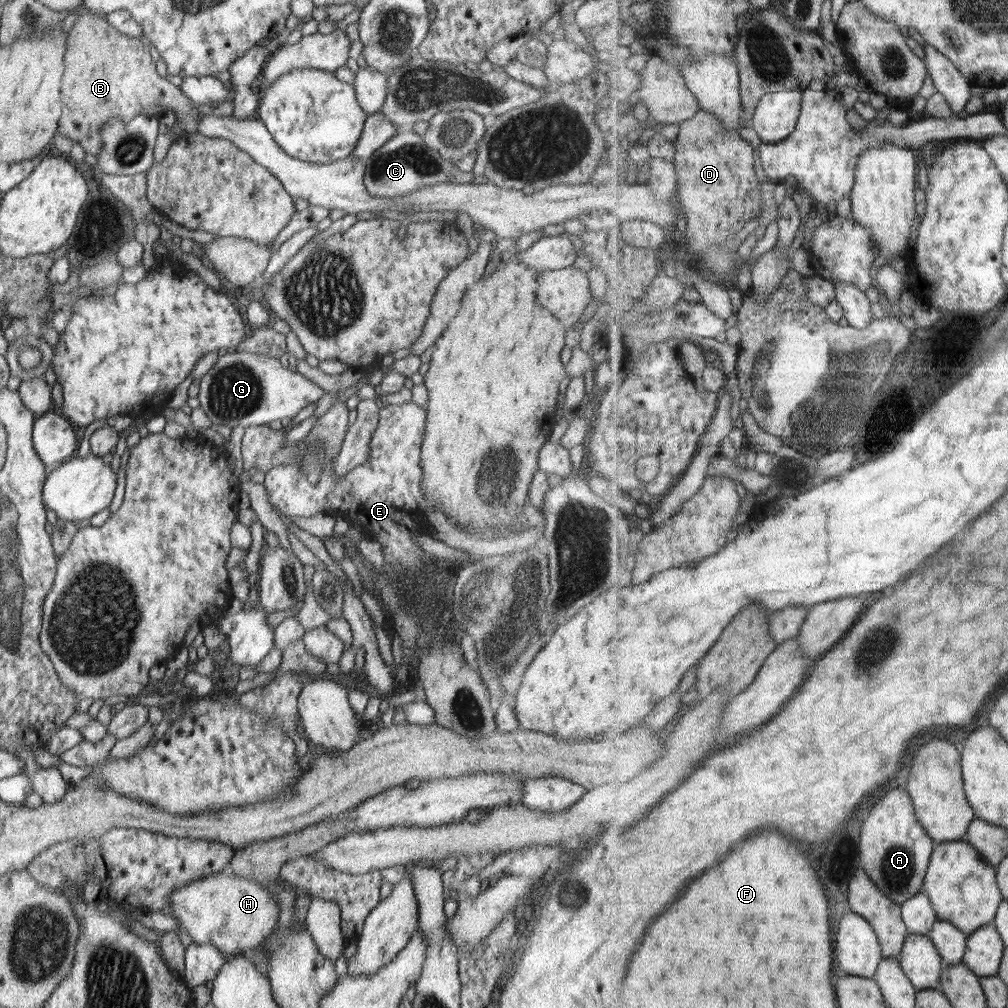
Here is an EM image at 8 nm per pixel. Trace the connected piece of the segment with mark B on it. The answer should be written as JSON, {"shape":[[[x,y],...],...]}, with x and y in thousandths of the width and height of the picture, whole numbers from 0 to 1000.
{"shape":[[[79,14],[71,30],[66,33],[67,42],[63,51],[63,71],[61,75],[62,113],[57,131],[70,137],[72,143],[78,141],[87,153],[96,154],[101,147],[100,127],[109,118],[121,118],[127,121],[133,114],[159,115],[170,109],[173,111],[179,127],[185,133],[195,131],[200,109],[197,103],[190,101],[176,85],[159,75],[155,70],[156,57],[148,45],[139,39],[120,34],[104,18],[104,15]]]}

